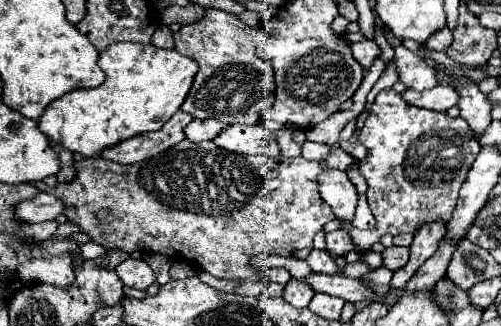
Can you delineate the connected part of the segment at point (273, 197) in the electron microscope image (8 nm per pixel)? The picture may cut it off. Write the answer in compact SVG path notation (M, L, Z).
M377 58L373 62L373 68L367 70L363 84L359 90L353 94L353 106L347 112L335 112L321 124L305 130L307 140L315 142L325 142L331 146L331 152L326 159L328 164L319 164L313 160L305 160L303 156L297 158L269 158L269 156L245 156L245 154L233 154L223 148L217 148L213 142L189 142L183 140L169 148L167 152L157 154L151 160L145 160L141 164L113 164L105 158L83 158L75 162L77 176L73 182L57 184L57 186L47 186L45 182L33 182L33 186L41 192L51 192L59 200L63 200L65 210L63 214L71 224L77 224L81 232L85 232L95 244L103 248L119 248L125 252L155 252L169 256L171 260L187 260L189 264L201 266L201 270L217 276L217 278L227 278L227 280L241 280L243 284L235 288L237 294L241 296L257 296L263 294L263 288L255 284L265 284L261 282L261 276L257 270L249 266L249 258L261 252L269 254L281 254L289 256L293 250L299 248L313 248L313 236L323 230L323 226L333 220L333 210L329 204L325 204L319 196L317 190L317 174L323 168L337 168L346 171L353 163L352 156L347 154L339 145L339 134L343 126L357 118L357 114L363 112L365 108L365 98L381 72L385 70L385 62Z

